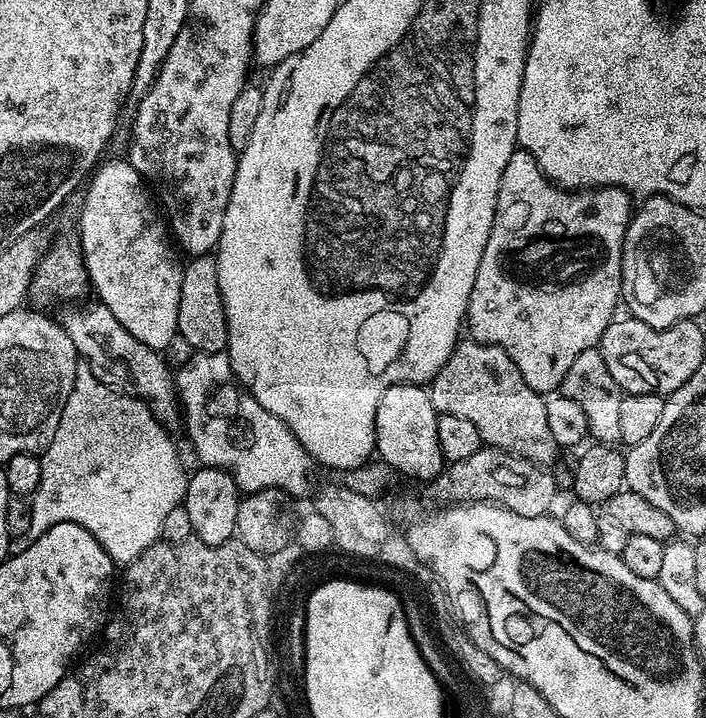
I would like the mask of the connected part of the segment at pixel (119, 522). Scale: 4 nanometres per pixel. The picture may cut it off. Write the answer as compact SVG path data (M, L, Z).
M83 362L77 363L74 374L74 386L70 390L70 398L66 398L66 406L62 410L62 418L58 422L58 430L54 430L54 438L48 443L48 447L42 453L42 482L31 497L30 503L40 508L40 528L47 530L54 524L77 524L85 528L97 542L104 547L104 552L120 566L127 566L142 550L146 550L151 544L160 540L162 530L162 518L170 514L170 510L181 507L184 499L184 491L188 485L188 476L180 465L180 456L172 445L169 429L159 424L151 410L145 406L144 401L135 396L125 396L119 391L106 387L90 370L90 366Z

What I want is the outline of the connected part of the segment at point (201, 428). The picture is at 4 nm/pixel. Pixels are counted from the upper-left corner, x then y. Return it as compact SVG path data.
M227 351L222 352L197 352L190 357L187 364L183 365L175 373L176 391L180 397L183 415L186 417L186 428L188 424L188 440L196 451L201 465L210 468L221 468L229 472L234 478L237 488L241 493L247 494L277 488L288 493L289 497L304 496L311 486L312 480L304 468L252 468L252 452L262 459L268 460L271 456L280 456L284 448L300 448L298 438L288 429L270 410L266 410L254 399L252 393L234 383L228 367Z

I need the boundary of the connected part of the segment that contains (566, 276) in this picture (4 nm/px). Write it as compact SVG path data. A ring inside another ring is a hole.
M517 150L513 152L510 162L506 162L506 170L502 170L500 189L496 195L496 213L490 230L490 238L486 242L486 250L482 250L482 262L478 262L478 274L474 278L474 286L470 290L468 299L468 314L466 328L470 331L471 339L479 344L493 344L498 346L518 366L522 378L526 378L526 386L530 386L535 392L552 394L559 389L562 378L566 378L566 370L574 363L574 358L582 354L582 350L590 350L599 345L602 334L607 330L617 315L616 303L622 300L620 290L620 263L622 262L622 250L624 249L624 235L628 229L628 221L631 220L634 204L631 204L629 193L622 188L589 188L587 190L565 190L547 180L544 171L538 166L538 162L529 152Z

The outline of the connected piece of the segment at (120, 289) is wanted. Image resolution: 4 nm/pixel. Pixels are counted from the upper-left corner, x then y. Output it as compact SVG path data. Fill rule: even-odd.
M127 159L107 160L91 173L86 184L88 193L84 196L84 209L80 212L78 239L80 250L84 253L88 278L94 292L100 295L97 296L99 303L107 306L110 314L114 314L114 318L118 318L118 322L122 322L122 326L130 330L134 338L138 338L138 342L155 350L166 350L178 336L176 327L182 264L181 261L176 261L176 256L172 253L170 232L161 213L156 213L148 201L149 189L144 177L138 174L138 170L134 170Z

